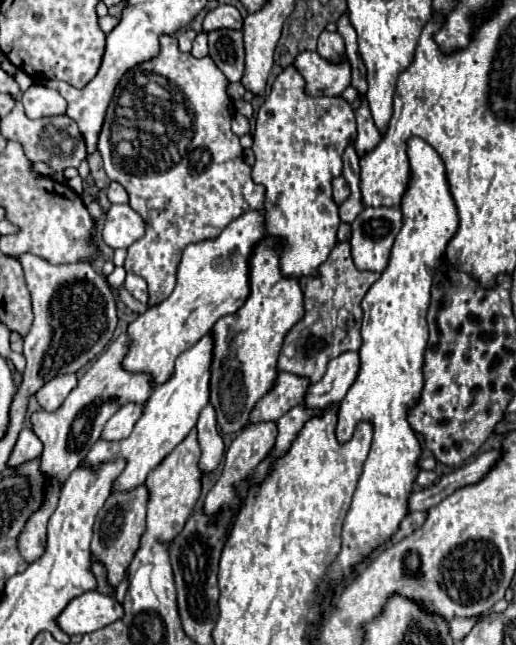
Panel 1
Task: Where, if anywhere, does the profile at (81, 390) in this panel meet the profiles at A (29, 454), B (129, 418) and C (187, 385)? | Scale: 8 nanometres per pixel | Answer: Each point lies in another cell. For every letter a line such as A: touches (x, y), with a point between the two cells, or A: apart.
A: touches (40, 441)
B: touches (116, 412)
C: touches (89, 450)

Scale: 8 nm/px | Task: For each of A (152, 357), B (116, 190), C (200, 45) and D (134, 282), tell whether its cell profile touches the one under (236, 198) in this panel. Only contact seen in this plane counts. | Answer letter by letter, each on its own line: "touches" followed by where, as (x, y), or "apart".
A: touches (200, 242)
B: touches (124, 188)
C: touches (197, 56)
D: touches (145, 283)

